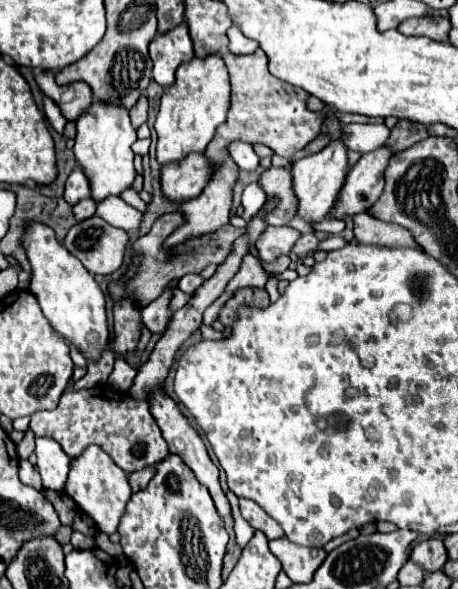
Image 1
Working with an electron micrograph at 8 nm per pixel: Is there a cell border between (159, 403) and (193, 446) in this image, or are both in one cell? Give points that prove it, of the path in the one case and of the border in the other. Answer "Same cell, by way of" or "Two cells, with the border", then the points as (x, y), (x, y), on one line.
Same cell, by way of (167, 406)

